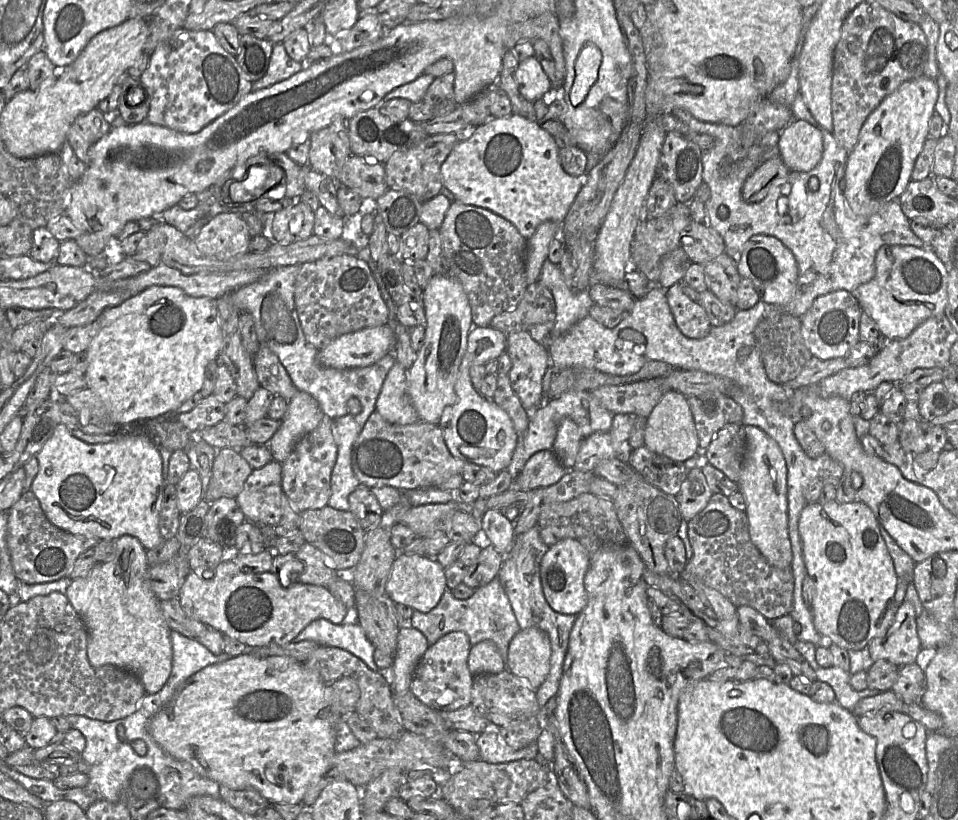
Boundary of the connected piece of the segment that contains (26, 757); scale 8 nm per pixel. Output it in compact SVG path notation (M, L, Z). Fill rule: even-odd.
M27 745L9 754L4 761L10 768L30 778L53 781L60 776L59 766L57 764L36 760L34 750Z

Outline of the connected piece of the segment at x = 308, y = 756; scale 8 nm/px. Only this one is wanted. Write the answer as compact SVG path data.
M248 650L223 662L209 665L190 676L176 689L170 701L151 719L149 732L164 752L174 759L189 763L203 777L233 790L255 789L270 804L302 804L307 789L325 775L332 766L332 760L336 754L335 726L338 719L346 718L341 717L341 707L332 686L323 682L304 664L285 656L261 658Z

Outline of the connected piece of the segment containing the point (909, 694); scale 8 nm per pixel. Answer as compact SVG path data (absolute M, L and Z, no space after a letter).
M918 663L901 666L896 682L891 690L905 704L920 703L924 691L925 671Z

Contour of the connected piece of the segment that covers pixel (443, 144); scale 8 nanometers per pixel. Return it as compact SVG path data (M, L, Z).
M454 133L434 134L427 136L413 148L394 153L386 163L383 163L388 186L412 193L422 203L438 195L444 186L441 165L458 142L459 139Z

